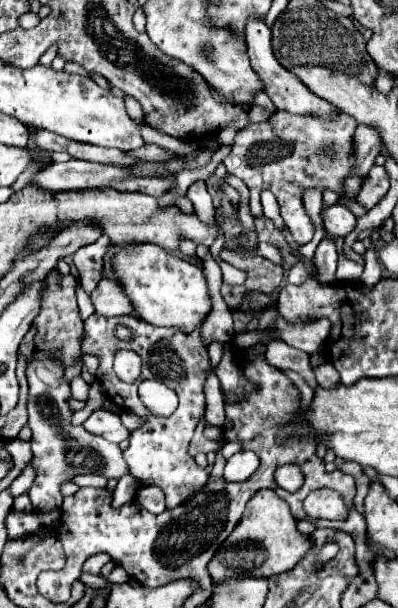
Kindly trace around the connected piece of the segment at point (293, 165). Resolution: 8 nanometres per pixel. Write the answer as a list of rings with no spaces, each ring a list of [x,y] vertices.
[[[277,110],[269,120],[247,126],[245,132],[235,136],[235,144],[223,160],[229,174],[241,178],[251,190],[251,214],[263,216],[261,190],[271,190],[279,202],[281,216],[293,234],[293,240],[301,246],[313,238],[313,222],[303,208],[303,192],[317,188],[321,192],[333,190],[337,196],[343,194],[343,182],[355,168],[353,158],[353,134],[355,118],[341,114],[333,122],[317,122],[317,118],[293,116]]]

